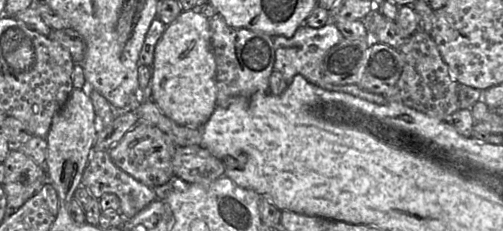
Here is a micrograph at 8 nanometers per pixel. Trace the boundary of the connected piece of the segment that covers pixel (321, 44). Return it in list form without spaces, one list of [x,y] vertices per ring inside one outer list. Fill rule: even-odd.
[[[329,22],[320,28],[313,28],[304,23],[290,38],[282,35],[274,36],[273,43],[276,54],[274,69],[279,71],[288,83],[292,81],[296,74],[301,74],[309,82],[323,89],[349,93],[379,105],[389,103],[389,100],[385,96],[363,90],[356,84],[339,85],[328,81],[328,78],[324,74],[324,59],[329,50],[343,39],[344,36],[333,22]]]

